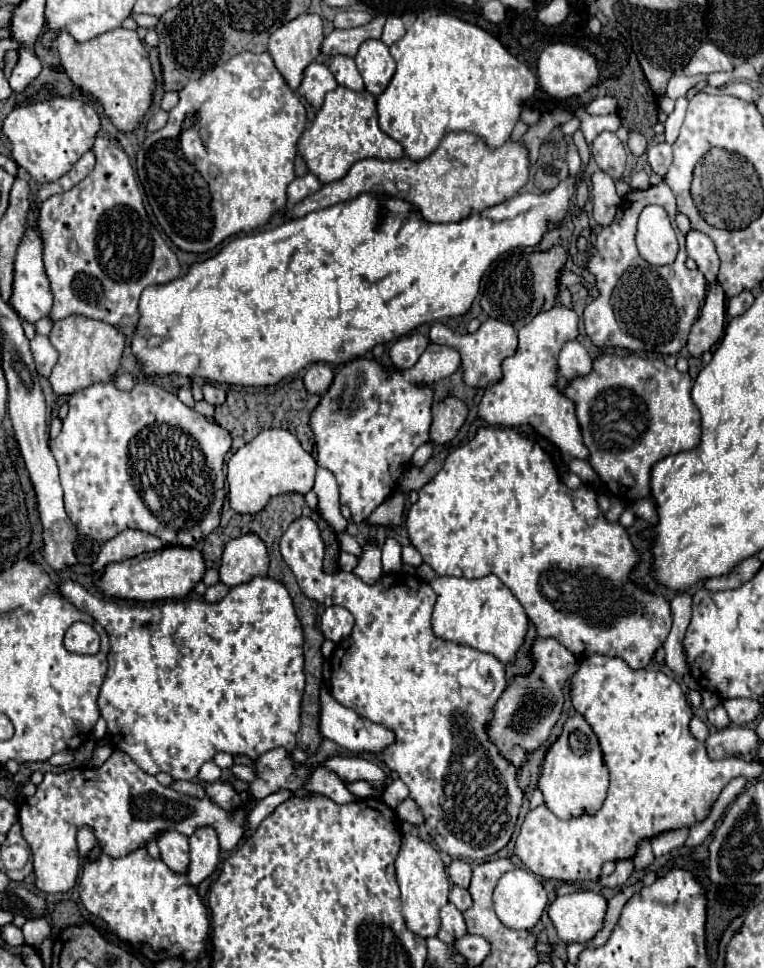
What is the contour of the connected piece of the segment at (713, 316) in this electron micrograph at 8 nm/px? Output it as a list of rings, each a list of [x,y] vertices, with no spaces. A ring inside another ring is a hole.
[[[719,283],[707,287],[707,299],[701,311],[701,317],[693,323],[687,349],[691,357],[701,357],[709,351],[723,335],[725,329],[725,293]]]

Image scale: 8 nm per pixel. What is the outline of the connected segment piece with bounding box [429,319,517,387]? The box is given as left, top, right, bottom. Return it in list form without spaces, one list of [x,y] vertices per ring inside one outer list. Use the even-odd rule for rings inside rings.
[[[487,319],[475,333],[467,335],[457,335],[437,321],[429,337],[433,343],[449,345],[459,351],[463,363],[463,381],[471,387],[491,387],[493,383],[497,383],[501,379],[501,361],[513,355],[513,351],[517,349],[517,331],[509,323],[503,323],[499,319]]]

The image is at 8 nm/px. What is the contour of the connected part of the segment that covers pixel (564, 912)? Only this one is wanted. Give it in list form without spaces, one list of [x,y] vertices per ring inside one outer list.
[[[573,893],[557,897],[549,907],[549,917],[563,943],[587,943],[603,927],[607,899],[601,893]]]

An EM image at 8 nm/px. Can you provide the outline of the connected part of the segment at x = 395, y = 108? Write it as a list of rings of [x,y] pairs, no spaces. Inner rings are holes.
[[[447,13],[419,15],[407,29],[405,37],[391,45],[391,55],[397,63],[397,71],[385,91],[377,95],[379,127],[403,145],[403,151],[411,161],[429,157],[439,147],[441,139],[453,131],[473,133],[481,137],[491,149],[501,147],[509,141],[509,135],[519,121],[523,103],[537,87],[537,79],[527,69],[527,65],[517,61],[493,35]]]

